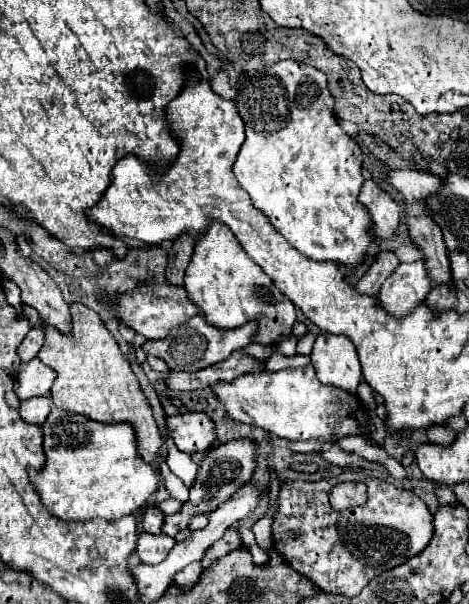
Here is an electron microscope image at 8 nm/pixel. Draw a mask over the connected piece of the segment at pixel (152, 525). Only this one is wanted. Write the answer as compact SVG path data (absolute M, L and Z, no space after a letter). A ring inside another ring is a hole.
M152 507L152 511L148 511L142 519L142 529L148 533L162 533L162 525L164 525L164 513L156 507Z

